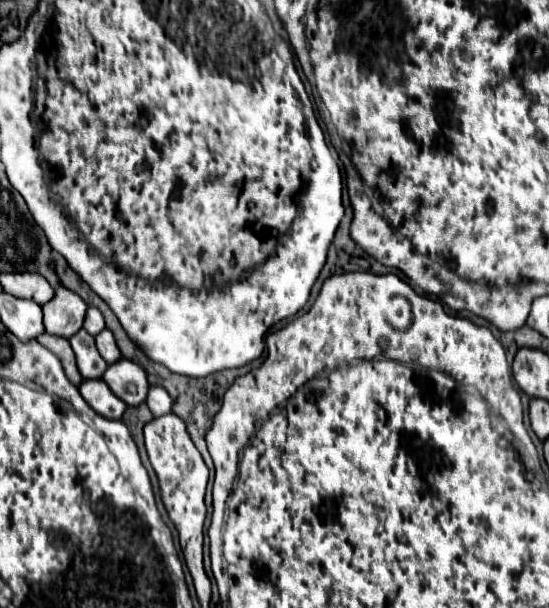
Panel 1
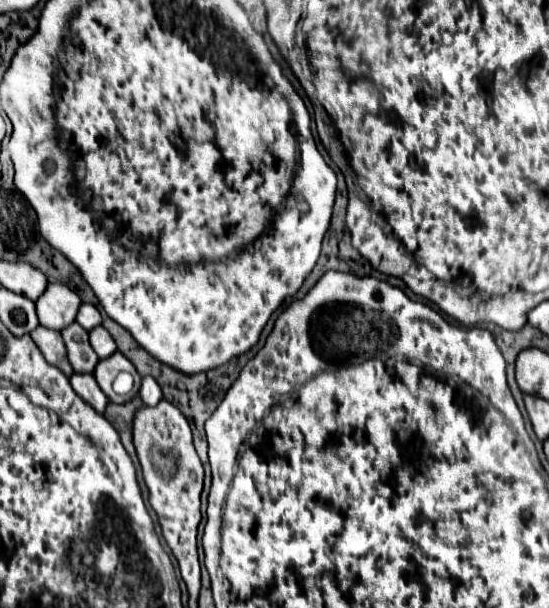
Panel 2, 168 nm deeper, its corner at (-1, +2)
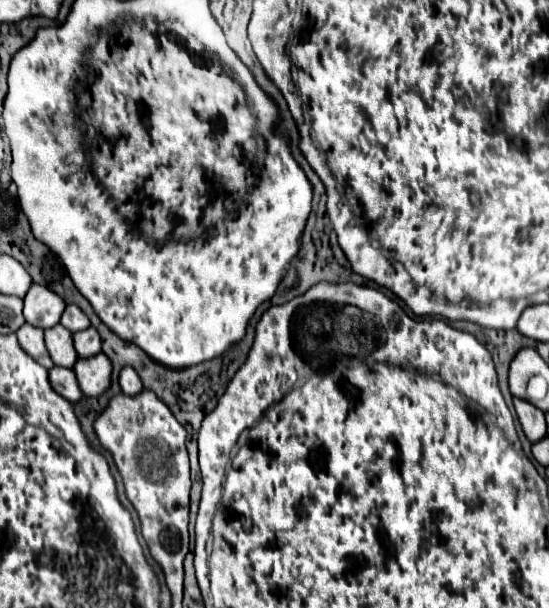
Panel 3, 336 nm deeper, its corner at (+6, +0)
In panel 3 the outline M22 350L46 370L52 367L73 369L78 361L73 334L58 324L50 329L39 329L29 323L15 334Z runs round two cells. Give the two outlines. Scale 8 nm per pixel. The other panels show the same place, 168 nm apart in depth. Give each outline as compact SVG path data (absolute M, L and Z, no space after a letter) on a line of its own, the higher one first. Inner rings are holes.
M26 323L15 335L20 346L22 346L22 350L30 355L34 361L37 361L41 367L44 367L46 370L55 367L50 357L50 352L46 348L43 329L33 327L29 323Z
M58 324L55 327L44 330L46 348L50 352L50 357L54 366L73 369L78 361L78 353L74 347L73 334Z

